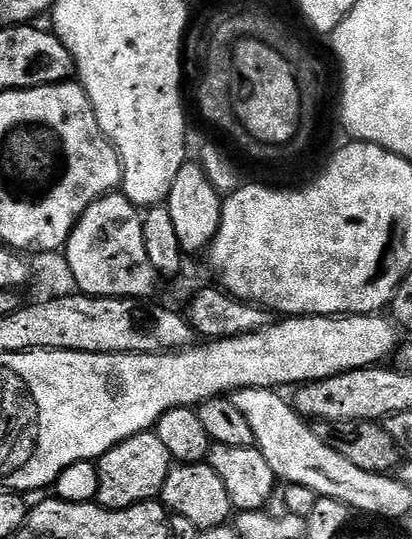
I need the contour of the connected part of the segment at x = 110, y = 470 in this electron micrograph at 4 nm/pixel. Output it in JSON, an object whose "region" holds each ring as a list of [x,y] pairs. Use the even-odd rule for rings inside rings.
{"region":[[[154,429],[137,433],[106,451],[97,461],[99,488],[95,499],[99,506],[107,507],[110,511],[129,509],[138,503],[158,500],[165,485],[165,477],[169,477],[172,466],[173,460],[169,449],[165,449],[165,444],[161,437],[157,437]]]}

